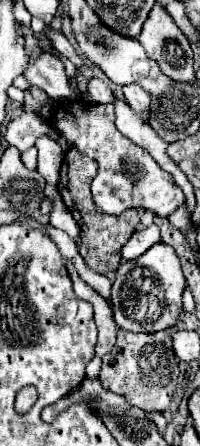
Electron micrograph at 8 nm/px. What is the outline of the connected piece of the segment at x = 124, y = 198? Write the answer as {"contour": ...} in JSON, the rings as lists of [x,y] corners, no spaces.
{"contour":[[[58,103],[50,119],[52,127],[66,137],[66,141],[98,163],[98,173],[91,183],[94,203],[102,213],[120,215],[126,209],[140,207],[160,217],[168,217],[184,203],[182,189],[174,183],[170,173],[162,171],[158,163],[144,151],[124,137],[114,125],[114,105],[94,103]]]}

